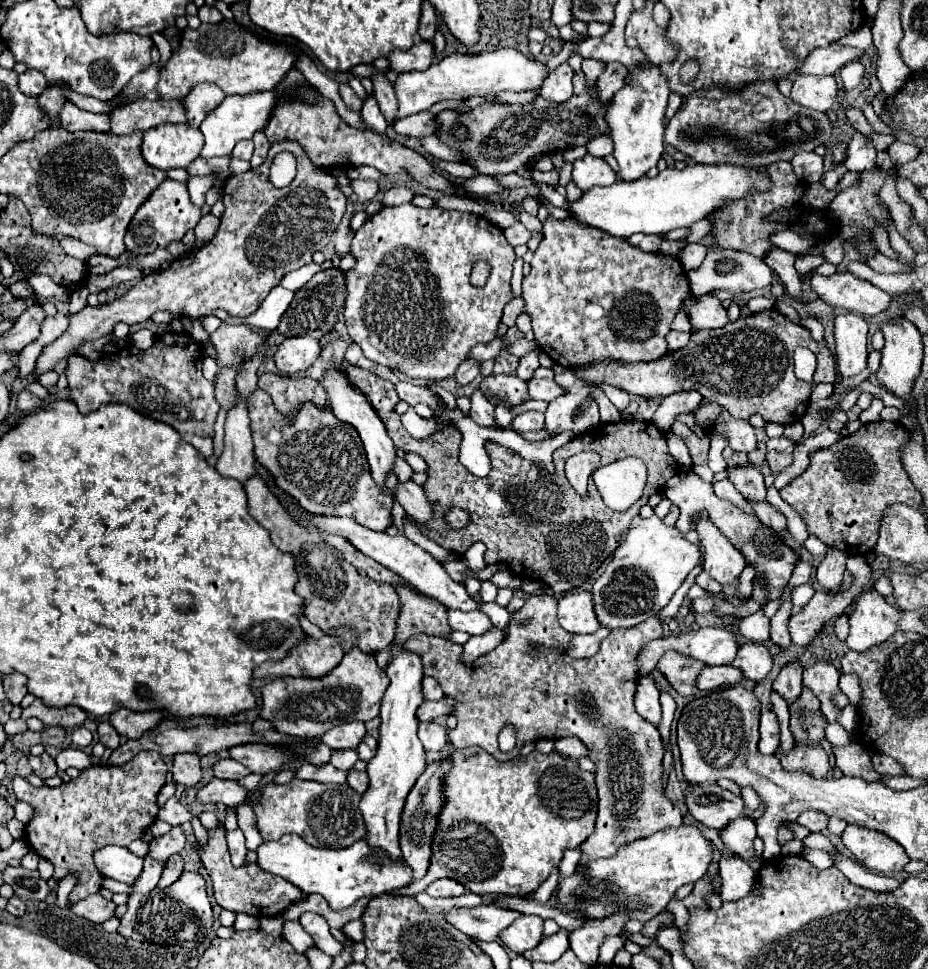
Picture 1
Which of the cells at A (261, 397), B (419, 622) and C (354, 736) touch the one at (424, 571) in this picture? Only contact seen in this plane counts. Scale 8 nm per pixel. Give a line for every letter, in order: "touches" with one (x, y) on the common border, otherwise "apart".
A: touches (350, 517)
B: touches (431, 597)
C: apart

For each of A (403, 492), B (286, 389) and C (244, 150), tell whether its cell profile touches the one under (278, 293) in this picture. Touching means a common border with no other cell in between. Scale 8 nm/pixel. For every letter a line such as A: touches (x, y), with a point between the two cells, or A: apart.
A: apart
B: apart
C: apart

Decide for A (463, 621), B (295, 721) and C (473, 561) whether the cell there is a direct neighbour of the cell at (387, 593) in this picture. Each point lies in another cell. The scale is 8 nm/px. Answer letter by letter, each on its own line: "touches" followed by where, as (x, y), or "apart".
A: apart
B: touches (360, 649)
C: apart

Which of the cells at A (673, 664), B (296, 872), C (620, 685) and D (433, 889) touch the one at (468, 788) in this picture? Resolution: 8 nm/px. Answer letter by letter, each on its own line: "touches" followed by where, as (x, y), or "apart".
A: apart
B: touches (403, 887)
C: touches (597, 811)
D: touches (447, 878)

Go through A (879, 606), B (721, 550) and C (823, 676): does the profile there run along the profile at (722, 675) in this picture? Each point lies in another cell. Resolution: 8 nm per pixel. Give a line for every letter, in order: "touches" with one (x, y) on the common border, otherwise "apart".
A: apart
B: apart
C: apart

